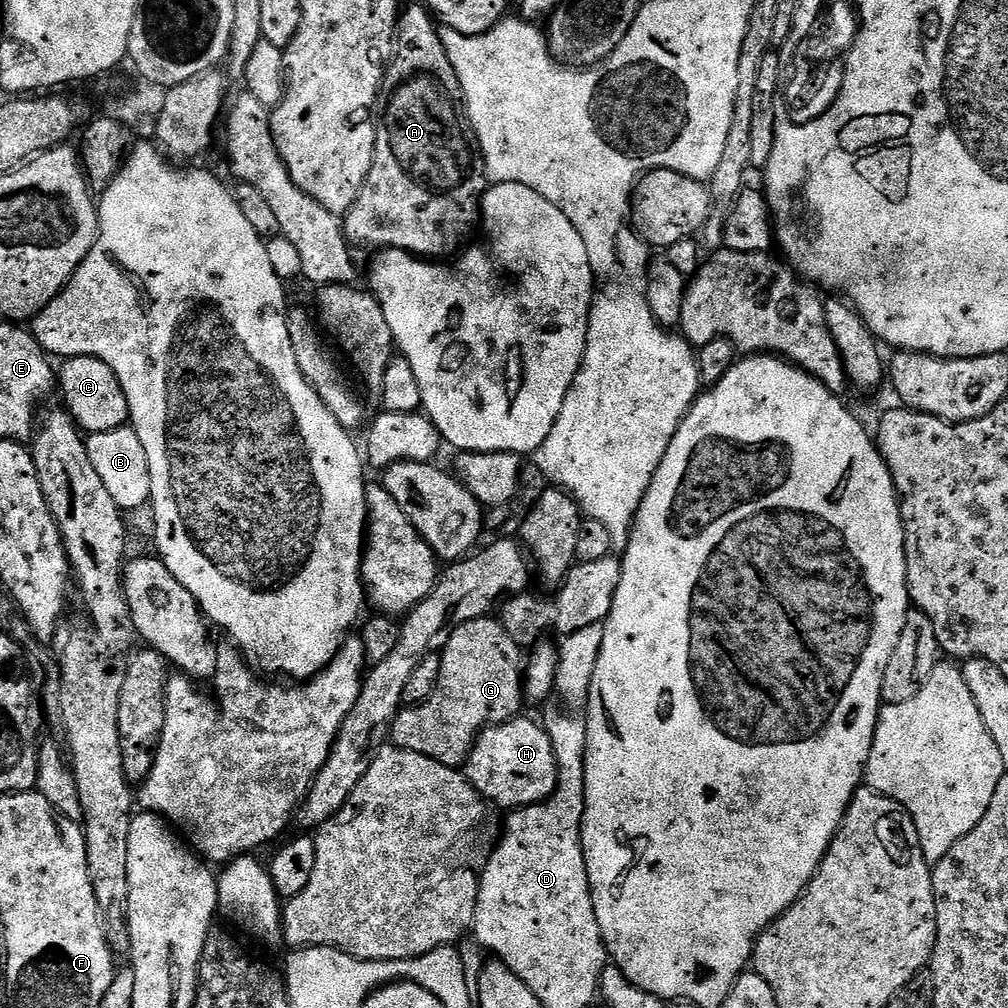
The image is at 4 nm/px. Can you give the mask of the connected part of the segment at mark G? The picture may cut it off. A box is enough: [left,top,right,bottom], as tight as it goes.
[390,618,525,769]

